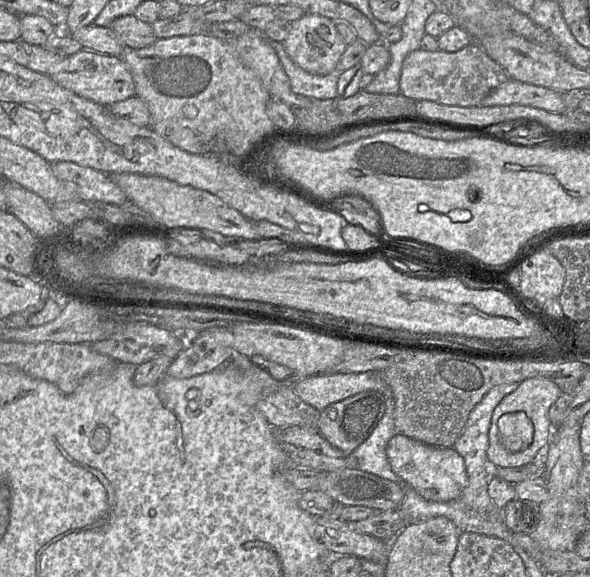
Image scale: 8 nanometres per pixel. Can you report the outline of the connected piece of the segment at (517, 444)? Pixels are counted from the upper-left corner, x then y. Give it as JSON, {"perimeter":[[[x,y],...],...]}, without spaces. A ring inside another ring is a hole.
{"perimeter":[[[545,377],[528,378],[518,388],[506,395],[492,413],[489,428],[487,459],[495,467],[520,467],[529,464],[539,450],[548,445],[552,435],[549,409],[561,395],[553,381]]]}

